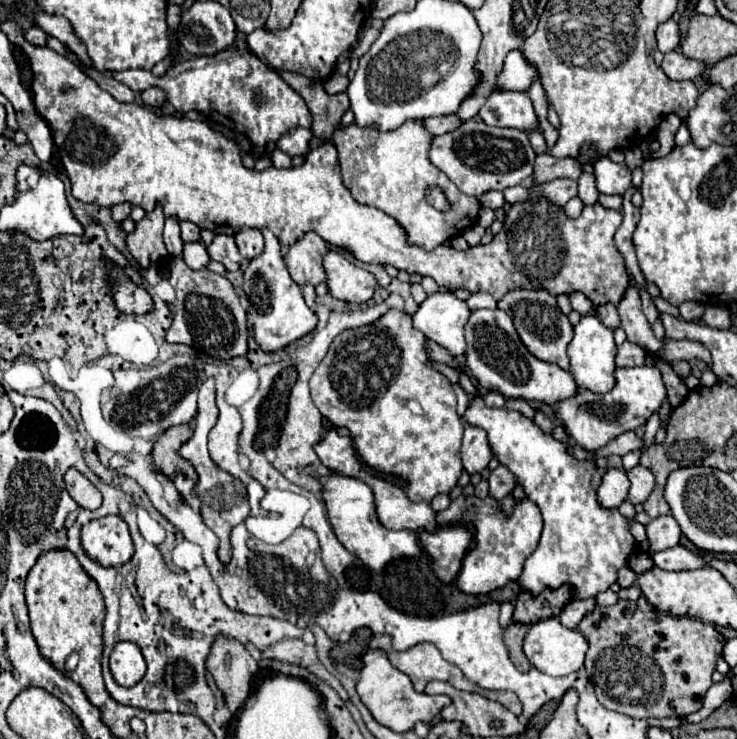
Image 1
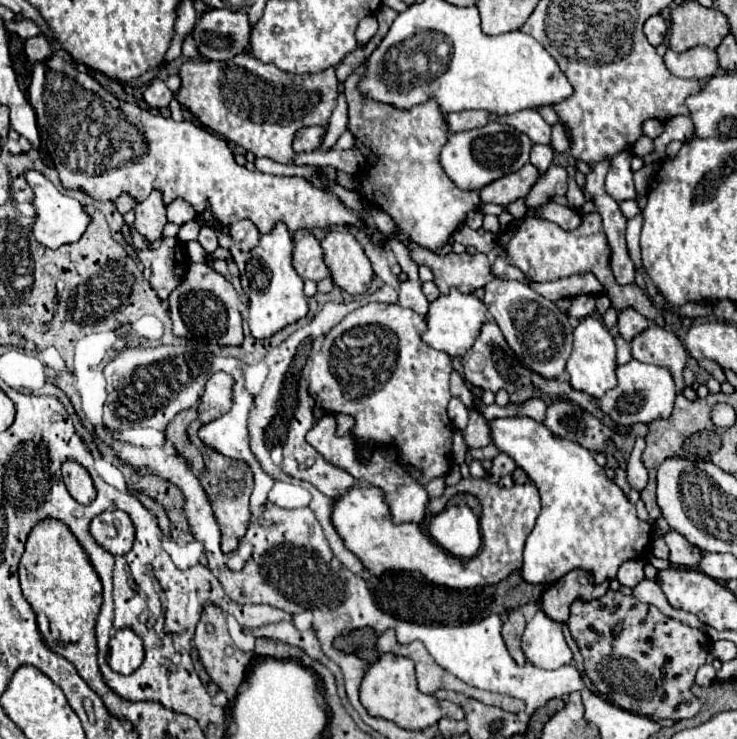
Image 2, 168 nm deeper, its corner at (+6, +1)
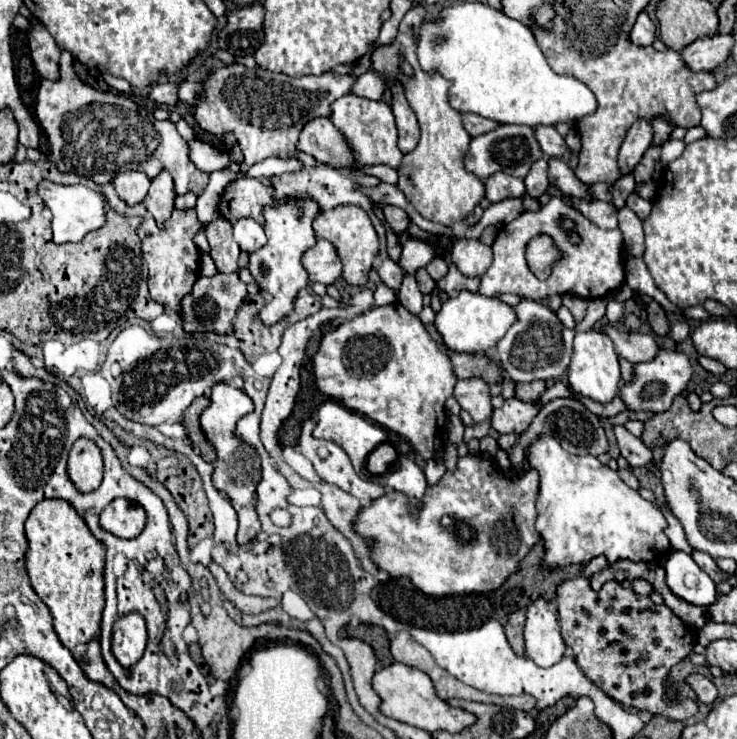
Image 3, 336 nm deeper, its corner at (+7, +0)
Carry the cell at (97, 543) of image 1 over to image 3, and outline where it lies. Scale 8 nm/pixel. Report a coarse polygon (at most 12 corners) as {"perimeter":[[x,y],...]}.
{"perimeter":[[120,497],[100,513],[100,525],[134,539],[146,525],[140,505]]}

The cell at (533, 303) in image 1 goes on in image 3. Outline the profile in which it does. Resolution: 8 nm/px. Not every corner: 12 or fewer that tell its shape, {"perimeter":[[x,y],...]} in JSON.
{"perimeter":[[522,299],[496,345],[518,383],[568,369],[574,331]]}

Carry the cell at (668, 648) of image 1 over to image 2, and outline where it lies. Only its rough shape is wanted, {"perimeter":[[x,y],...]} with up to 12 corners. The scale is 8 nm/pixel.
{"perimeter":[[613,590],[571,606],[585,674],[651,718],[699,712],[711,638]]}

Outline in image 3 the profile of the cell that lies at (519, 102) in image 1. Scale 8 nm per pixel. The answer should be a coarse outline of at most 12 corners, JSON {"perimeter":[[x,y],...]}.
{"perimeter":[[534,127],[542,151],[562,157],[568,151],[564,137],[554,127]]}

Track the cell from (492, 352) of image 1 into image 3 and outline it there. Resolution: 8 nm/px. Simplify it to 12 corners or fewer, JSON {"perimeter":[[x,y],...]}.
{"perimeter":[[614,427],[622,457],[632,467],[654,467],[652,451],[626,427]]}

